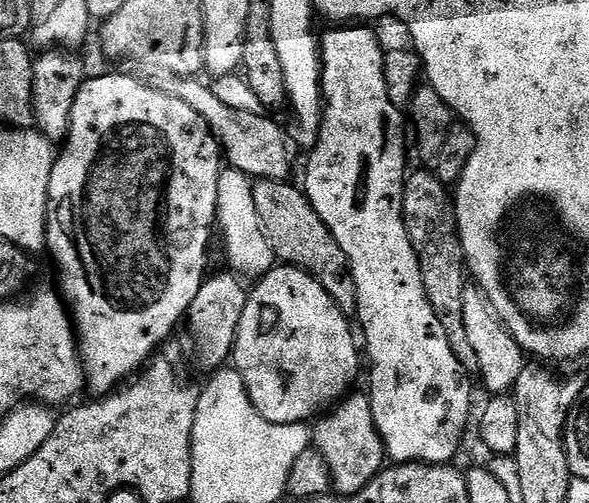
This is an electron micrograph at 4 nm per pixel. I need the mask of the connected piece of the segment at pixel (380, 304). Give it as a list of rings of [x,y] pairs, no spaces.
[[[335,25],[330,29],[332,31],[322,32],[321,35],[321,118],[317,128],[317,134],[319,134],[319,140],[315,143],[315,148],[311,151],[311,160],[307,163],[307,187],[305,186],[305,194],[311,203],[311,208],[317,213],[317,217],[321,217],[321,221],[325,221],[325,225],[329,229],[329,233],[333,233],[333,237],[337,241],[337,245],[341,245],[341,249],[345,253],[347,262],[351,265],[351,272],[353,273],[353,281],[357,285],[357,305],[355,306],[357,312],[357,320],[363,326],[363,335],[361,331],[361,339],[367,342],[367,351],[365,347],[365,359],[371,362],[371,391],[369,390],[369,398],[371,400],[371,412],[373,413],[373,421],[377,425],[377,429],[381,433],[383,438],[383,447],[387,450],[387,459],[392,464],[398,465],[400,463],[441,463],[444,465],[450,464],[451,459],[459,451],[459,442],[463,439],[463,434],[467,431],[467,422],[472,422],[473,411],[471,415],[471,379],[472,376],[461,365],[461,361],[457,361],[457,357],[453,353],[453,345],[449,345],[449,337],[445,337],[445,329],[439,324],[439,319],[435,316],[435,310],[433,305],[429,301],[429,297],[425,293],[425,281],[423,280],[423,274],[421,273],[421,265],[419,264],[419,254],[413,249],[413,245],[409,241],[409,233],[407,232],[407,226],[403,220],[403,188],[407,185],[409,178],[409,170],[407,171],[407,143],[409,147],[409,135],[403,132],[403,119],[405,123],[405,115],[400,108],[393,105],[393,101],[389,101],[389,89],[385,85],[385,73],[383,72],[383,56],[385,54],[385,47],[379,44],[379,39],[370,31],[370,26],[367,25]]]

